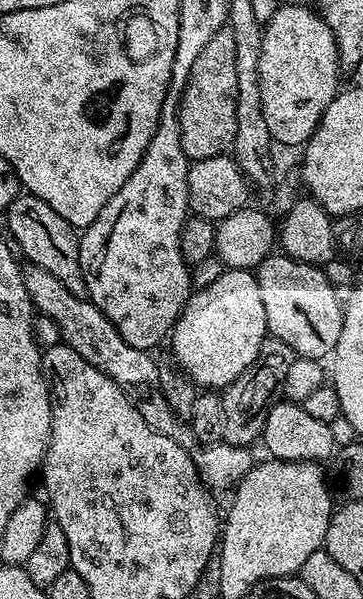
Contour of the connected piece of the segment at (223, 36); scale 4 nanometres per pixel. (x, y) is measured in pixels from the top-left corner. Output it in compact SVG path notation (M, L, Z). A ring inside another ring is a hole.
M224 28L205 44L205 49L197 55L197 61L189 72L187 86L179 99L179 127L181 128L181 144L185 148L188 159L198 160L212 158L218 154L227 154L234 144L235 134L235 101L237 100L236 45L231 29Z

